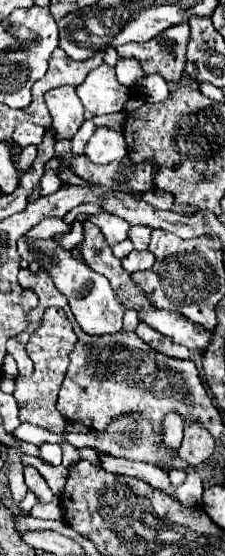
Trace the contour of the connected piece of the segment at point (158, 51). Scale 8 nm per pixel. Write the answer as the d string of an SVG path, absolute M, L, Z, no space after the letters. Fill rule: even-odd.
M188 22L176 24L150 42L130 42L118 50L118 56L132 56L142 64L144 74L160 74L168 84L178 84L184 72L186 44L188 44Z

